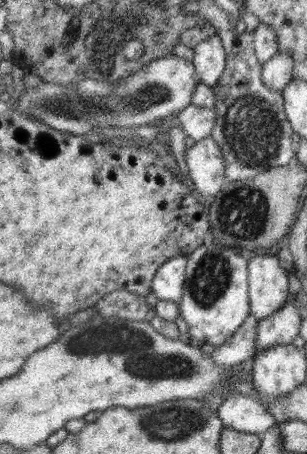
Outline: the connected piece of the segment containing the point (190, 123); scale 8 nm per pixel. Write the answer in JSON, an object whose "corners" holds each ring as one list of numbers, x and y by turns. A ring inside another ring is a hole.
{"corners":[[193,104,180,110,180,114,176,116,180,120,179,126,184,134,195,142,211,137,217,118,216,109,204,109]]}

